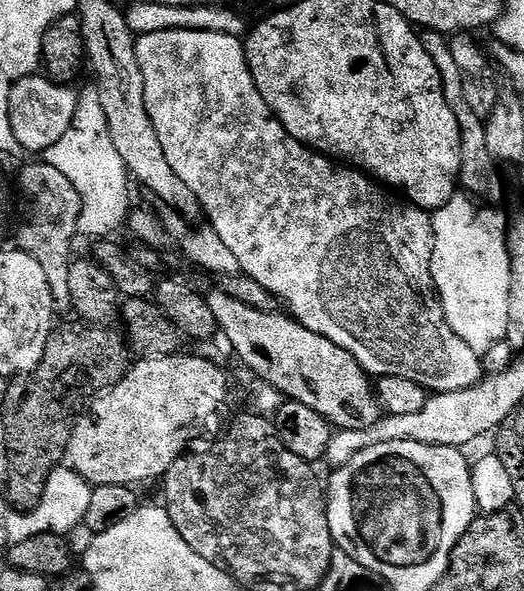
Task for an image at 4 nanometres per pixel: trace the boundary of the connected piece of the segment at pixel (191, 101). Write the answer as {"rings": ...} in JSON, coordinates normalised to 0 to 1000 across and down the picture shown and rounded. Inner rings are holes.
{"rings":[[[330,47],[315,54],[263,61],[258,90],[277,144],[277,184],[284,184],[284,205],[292,205],[292,218],[311,249],[342,249],[345,306],[353,306],[353,313],[368,320],[391,371],[395,364],[393,376],[414,394],[414,401],[429,408],[429,421],[445,428],[445,435],[452,435],[462,464],[506,482],[506,489],[513,489],[513,496],[521,496],[527,508],[540,511],[542,506],[550,519],[546,525],[569,540],[574,550],[582,550],[582,557],[635,577],[635,584],[651,584],[651,591],[664,594],[693,619],[702,636],[775,638],[781,645],[796,645],[796,651],[803,651],[819,665],[895,658],[924,640],[926,626],[922,628],[920,618],[914,616],[920,614],[918,604],[903,591],[895,591],[895,584],[887,584],[887,577],[880,577],[880,570],[872,570],[865,557],[857,557],[857,543],[830,496],[830,479],[823,474],[824,365],[790,343],[771,340],[760,328],[718,308],[710,298],[622,262],[611,262],[559,234],[517,190],[506,164],[498,164],[471,108],[471,81],[462,64],[429,56]],[[311,195],[342,195],[342,208],[334,201],[319,208]]]}

